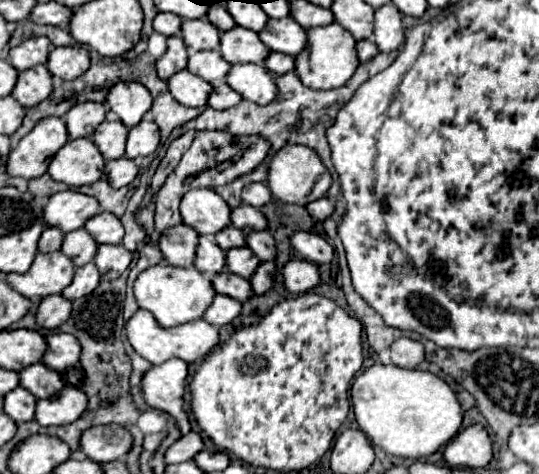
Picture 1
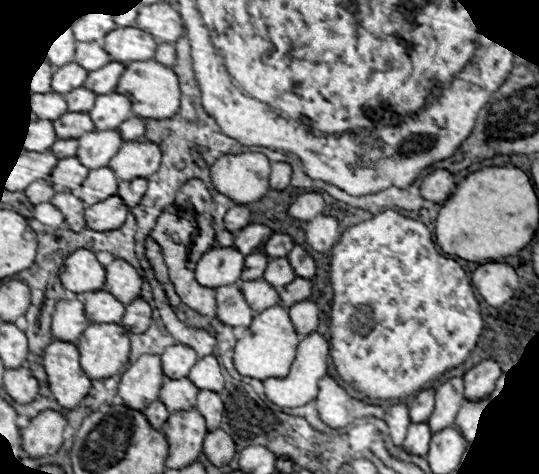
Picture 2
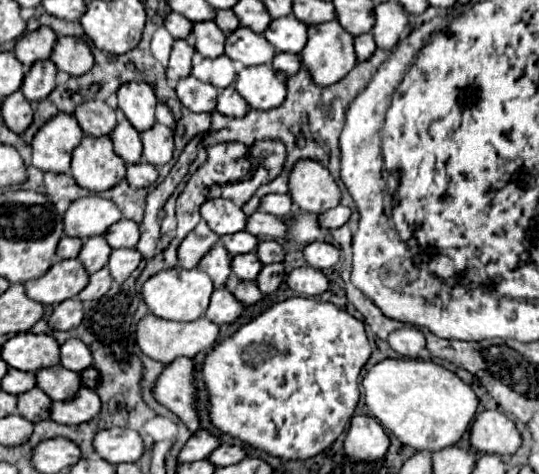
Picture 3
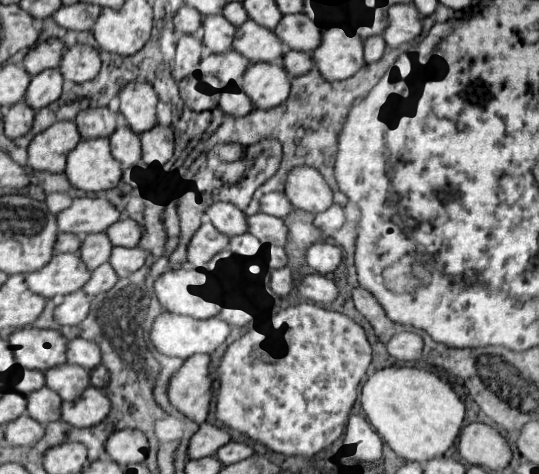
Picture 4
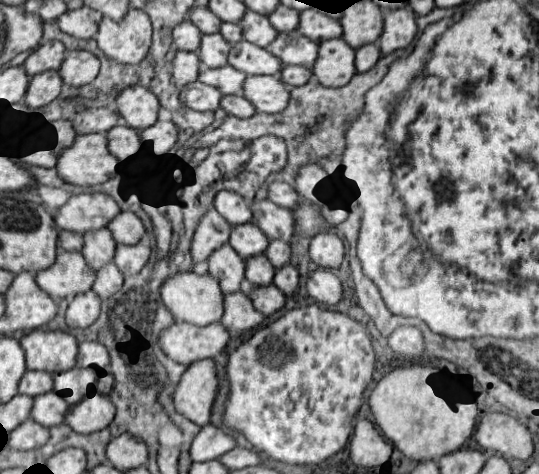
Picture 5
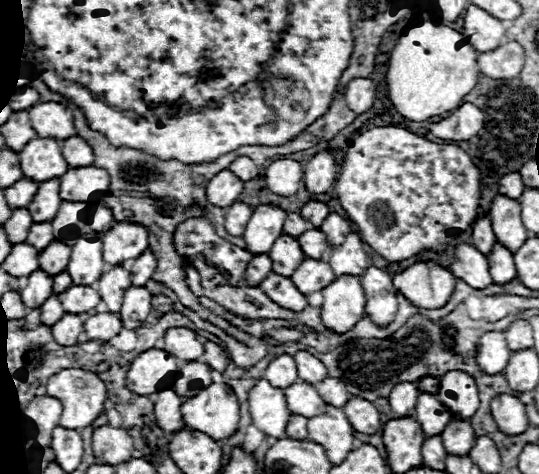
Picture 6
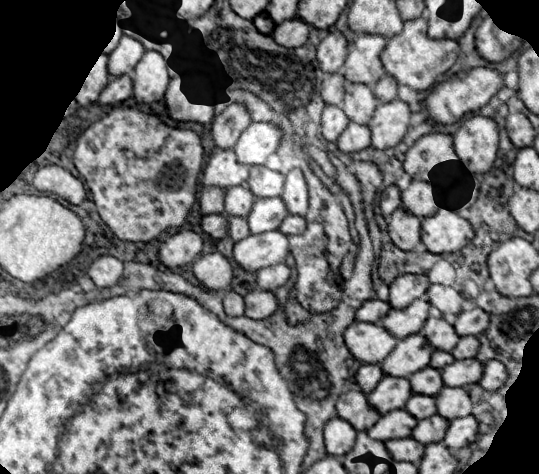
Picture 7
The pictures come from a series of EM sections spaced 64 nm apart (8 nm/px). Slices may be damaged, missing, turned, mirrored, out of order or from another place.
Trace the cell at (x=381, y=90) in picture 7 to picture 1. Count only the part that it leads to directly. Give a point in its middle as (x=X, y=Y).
(x=51, y=241)

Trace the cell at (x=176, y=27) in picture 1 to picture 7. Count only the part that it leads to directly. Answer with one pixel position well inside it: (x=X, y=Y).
(x=468, y=322)

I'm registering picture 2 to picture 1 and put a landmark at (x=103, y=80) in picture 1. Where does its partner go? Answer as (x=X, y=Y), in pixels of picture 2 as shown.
(x=45, y=283)

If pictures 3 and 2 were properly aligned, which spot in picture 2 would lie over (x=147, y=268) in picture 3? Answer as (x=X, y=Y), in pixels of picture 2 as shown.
(x=228, y=354)

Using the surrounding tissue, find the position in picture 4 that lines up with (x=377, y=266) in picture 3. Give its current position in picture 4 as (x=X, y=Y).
(x=379, y=269)

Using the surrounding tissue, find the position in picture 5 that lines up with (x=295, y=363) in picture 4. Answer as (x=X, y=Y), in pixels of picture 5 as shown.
(x=295, y=369)

